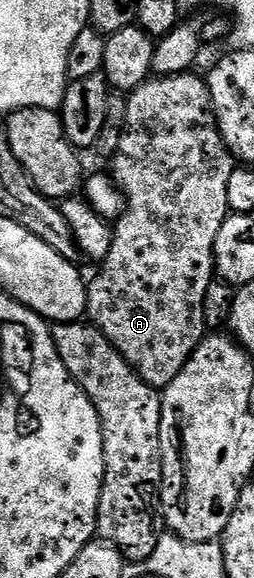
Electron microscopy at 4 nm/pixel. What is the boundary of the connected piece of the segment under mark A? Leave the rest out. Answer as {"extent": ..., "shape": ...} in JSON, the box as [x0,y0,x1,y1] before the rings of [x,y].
{"extent":[86,71,234,391],"shape":[[[196,71],[176,73],[172,77],[153,76],[127,94],[126,106],[127,113],[120,130],[119,144],[114,149],[116,158],[113,159],[112,169],[110,169],[111,176],[116,185],[119,186],[126,204],[124,212],[114,222],[112,246],[108,252],[108,258],[99,266],[100,274],[93,281],[87,282],[88,308],[86,317],[98,331],[102,331],[102,335],[106,335],[106,339],[110,339],[110,343],[124,356],[126,363],[130,363],[130,367],[134,367],[136,374],[153,389],[160,391],[180,374],[182,367],[186,367],[190,355],[200,346],[200,342],[206,336],[204,324],[206,287],[210,287],[210,283],[214,280],[216,268],[214,239],[218,239],[218,231],[222,228],[222,223],[230,212],[226,199],[226,183],[230,183],[230,175],[234,168],[234,154],[224,142],[224,137],[220,134],[220,128],[216,125],[215,116],[212,114],[212,100],[210,99],[208,82],[201,74],[199,77]]]}

